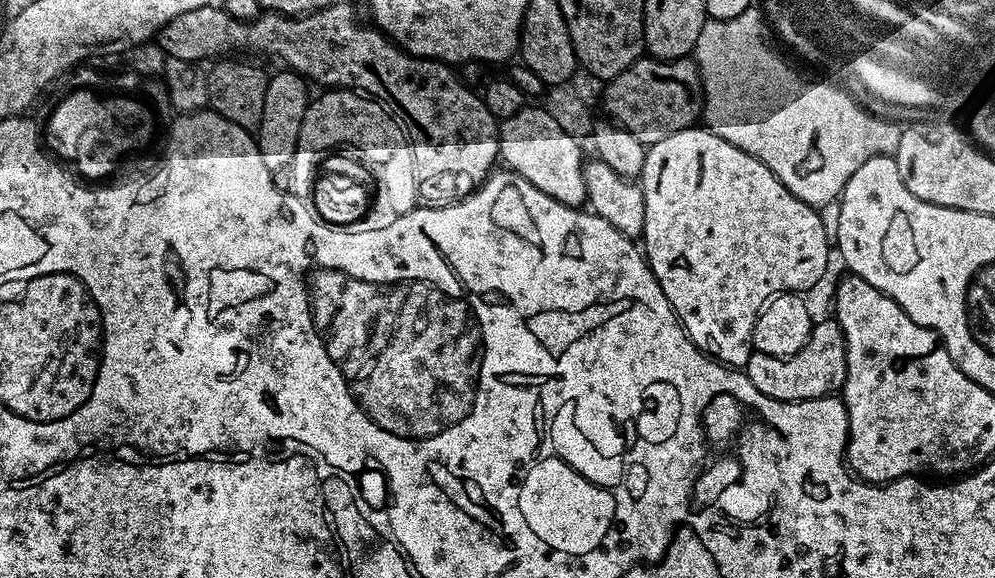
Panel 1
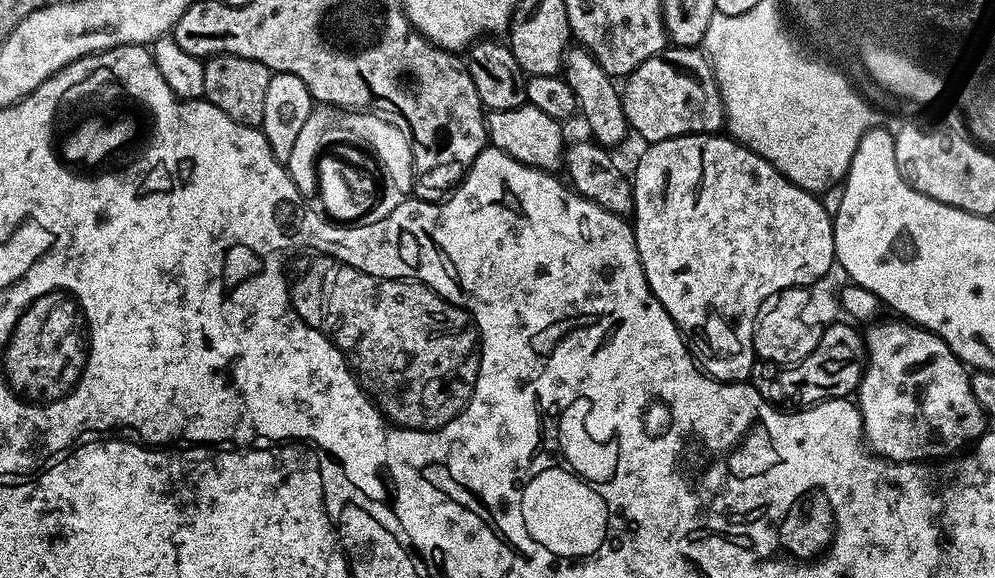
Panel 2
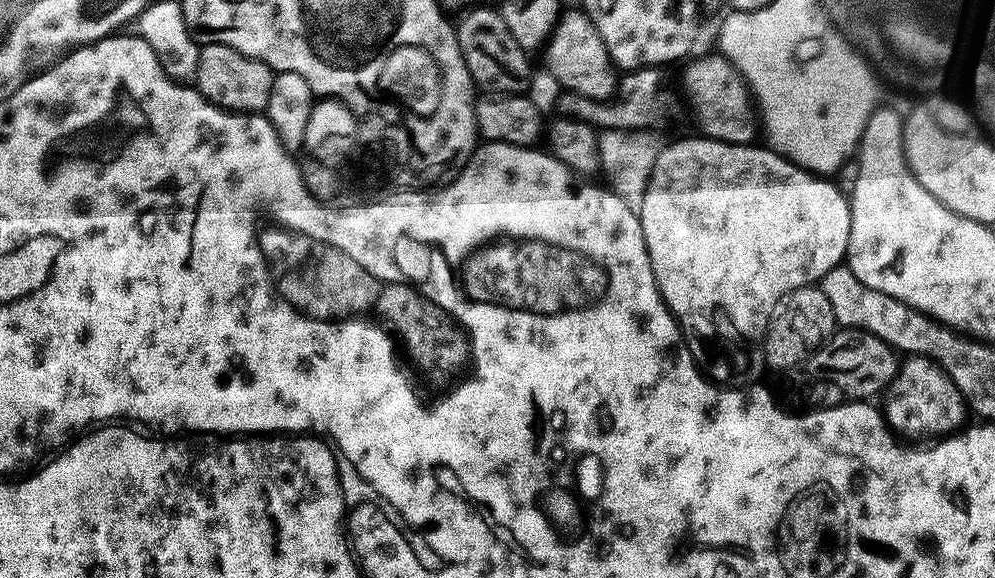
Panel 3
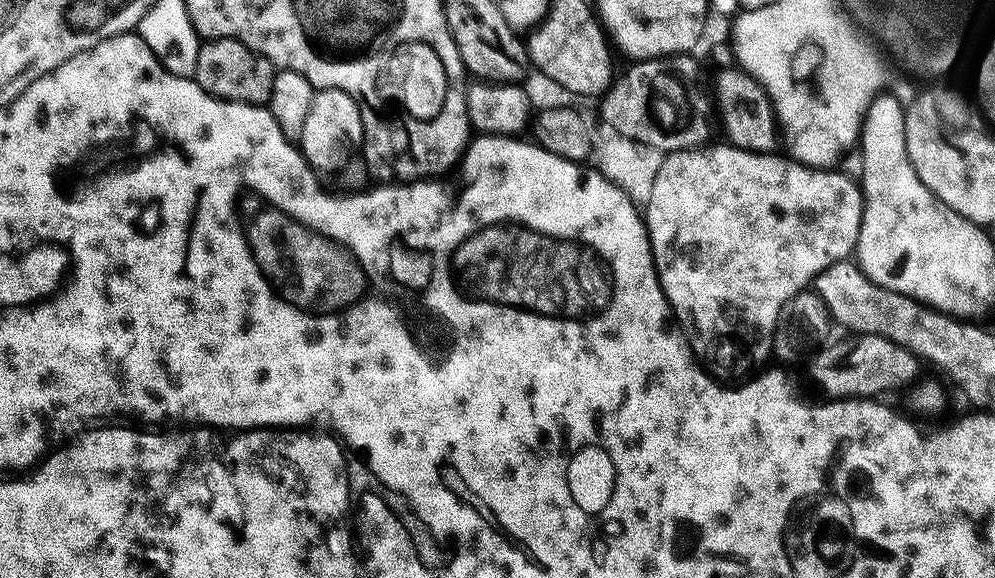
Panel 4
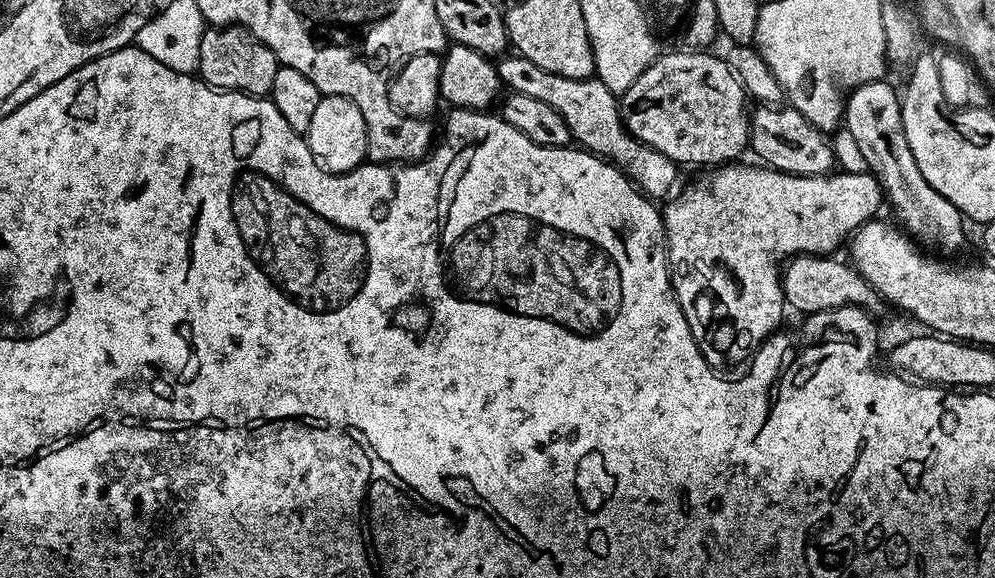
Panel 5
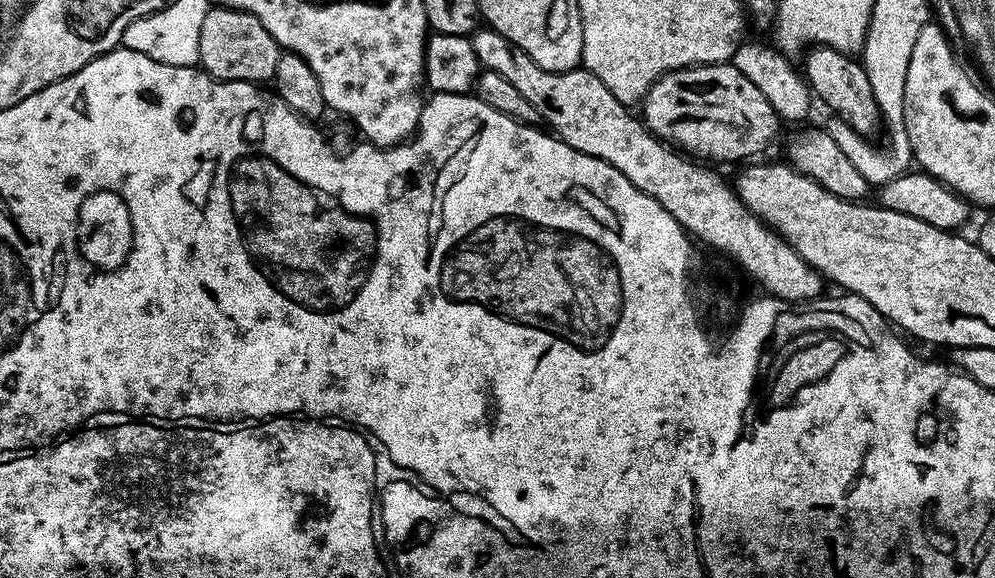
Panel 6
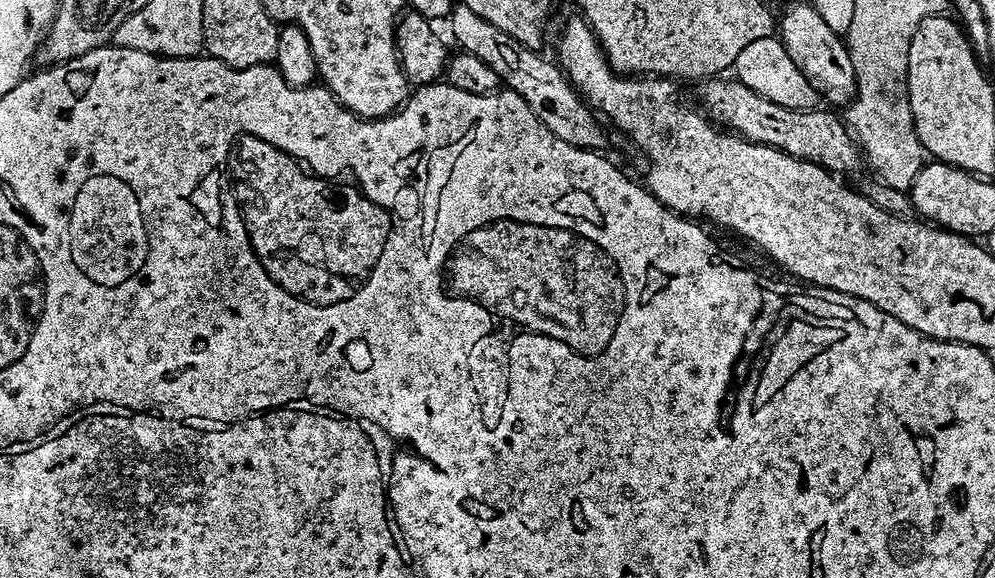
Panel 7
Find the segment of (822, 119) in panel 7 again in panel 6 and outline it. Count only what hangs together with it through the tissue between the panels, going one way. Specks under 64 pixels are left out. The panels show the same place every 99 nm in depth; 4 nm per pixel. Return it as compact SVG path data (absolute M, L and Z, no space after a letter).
M731 62L695 64L693 68L679 68L662 74L662 78L658 78L644 95L643 108L644 125L652 135L696 158L709 156L712 160L747 161L749 158L759 157L756 155L779 134L782 127L779 114L774 106L770 106L770 102L766 102L762 90L758 90L758 86L754 86L754 82L750 82L750 78L741 74Z

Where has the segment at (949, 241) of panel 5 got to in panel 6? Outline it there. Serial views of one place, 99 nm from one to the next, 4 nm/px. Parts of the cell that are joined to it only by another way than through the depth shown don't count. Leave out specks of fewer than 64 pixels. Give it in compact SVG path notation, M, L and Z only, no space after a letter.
M827 46L813 47L804 58L802 72L819 103L821 100L826 107L833 108L839 119L859 132L872 134L876 127L881 127L880 107L874 98L874 90L870 90L870 78L866 78L866 70L859 59Z

